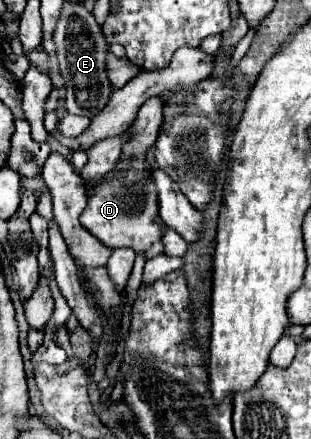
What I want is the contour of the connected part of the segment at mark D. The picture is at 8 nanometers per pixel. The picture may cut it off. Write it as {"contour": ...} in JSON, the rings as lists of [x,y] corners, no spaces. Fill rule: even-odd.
{"contour":[[[152,96],[142,104],[138,116],[132,124],[134,132],[128,144],[122,150],[122,156],[114,168],[114,178],[106,184],[94,188],[88,196],[88,206],[80,216],[80,224],[96,236],[108,248],[132,248],[134,252],[146,252],[146,258],[160,254],[162,248],[162,232],[158,224],[154,224],[154,216],[158,214],[156,190],[150,180],[150,172],[144,168],[146,150],[156,142],[158,128],[164,122],[164,104],[160,96]]]}

